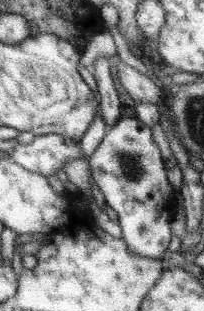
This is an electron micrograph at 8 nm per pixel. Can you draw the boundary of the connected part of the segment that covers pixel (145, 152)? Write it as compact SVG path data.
M121 118L109 126L105 138L86 160L91 168L90 175L99 190L103 192L106 204L117 212L118 222L122 228L122 239L138 255L163 260L163 253L167 250L173 236L171 221L175 214L174 210L177 208L174 197L177 191L167 179L165 160L161 156L159 147L153 141L151 129L138 118Z

